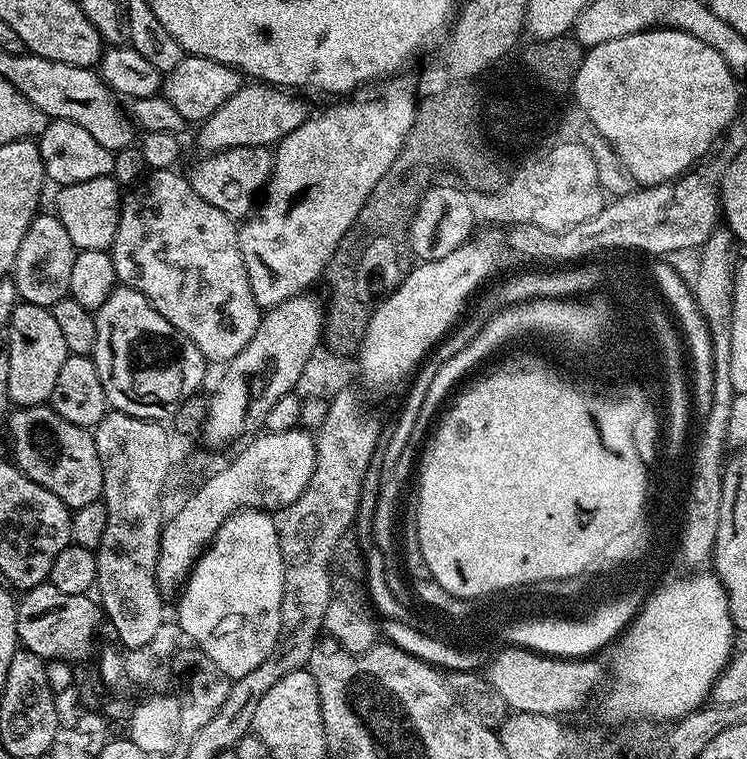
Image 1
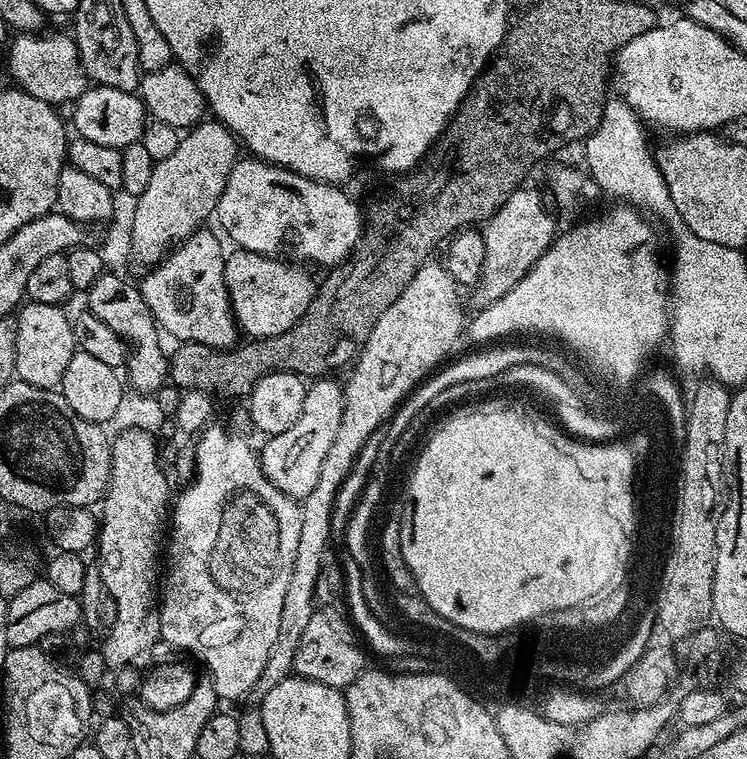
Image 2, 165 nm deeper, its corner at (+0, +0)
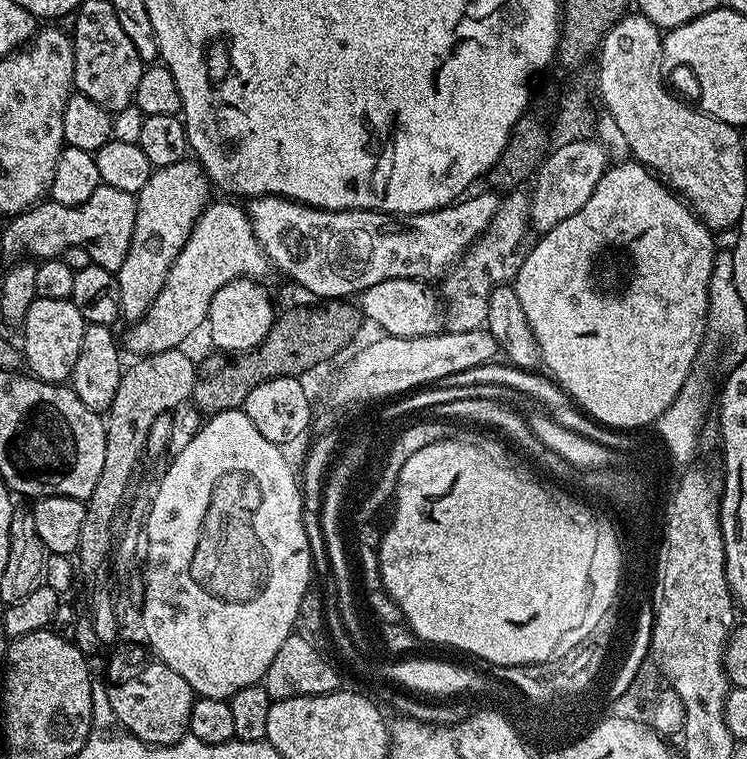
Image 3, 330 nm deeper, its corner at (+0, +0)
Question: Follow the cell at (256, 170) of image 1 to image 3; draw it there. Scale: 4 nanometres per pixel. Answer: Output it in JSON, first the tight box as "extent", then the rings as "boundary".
{"extent":[246,191,501,302],"boundary":[[[487,191],[480,192],[477,196],[469,195],[463,202],[450,204],[433,212],[401,217],[366,210],[331,212],[325,208],[312,208],[308,204],[288,200],[284,196],[257,196],[249,199],[246,211],[271,267],[275,271],[277,268],[278,271],[285,272],[298,287],[305,288],[312,298],[327,302],[355,297],[370,286],[378,286],[378,282],[394,278],[432,282],[435,276],[443,277],[479,240],[480,235],[490,226],[496,211],[500,209],[501,197],[495,191]]]}

